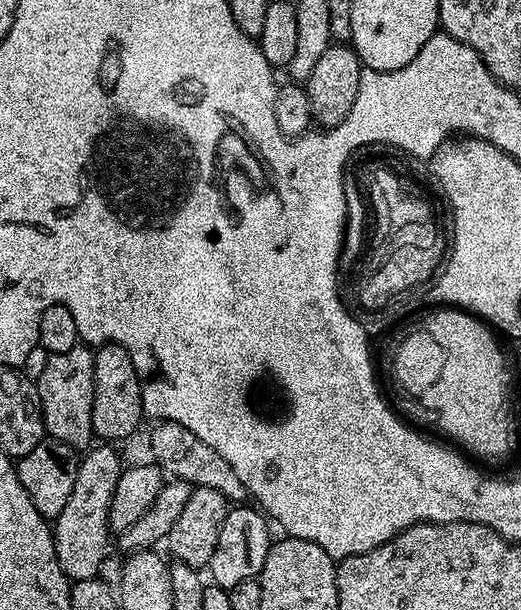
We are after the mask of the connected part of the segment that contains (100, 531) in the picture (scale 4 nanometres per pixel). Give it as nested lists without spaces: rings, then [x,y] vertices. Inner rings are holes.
[[[96,446],[87,452],[88,456],[85,454],[81,458],[78,477],[74,477],[74,490],[70,492],[70,501],[66,501],[66,509],[62,509],[52,527],[58,565],[72,581],[97,578],[101,574],[100,566],[108,555],[108,506],[110,497],[114,497],[114,485],[118,485],[122,462],[120,463],[119,453],[112,448],[115,446]]]

